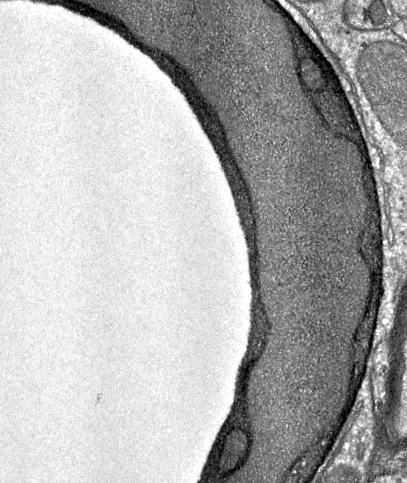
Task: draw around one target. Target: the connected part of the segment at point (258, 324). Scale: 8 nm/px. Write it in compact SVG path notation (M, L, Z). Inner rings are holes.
M254 280L251 285L253 290L252 324L248 348L241 363L240 372L244 368L250 369L251 372L254 364L264 351L269 334L269 322L265 315L264 306L260 301L259 289L257 290Z

